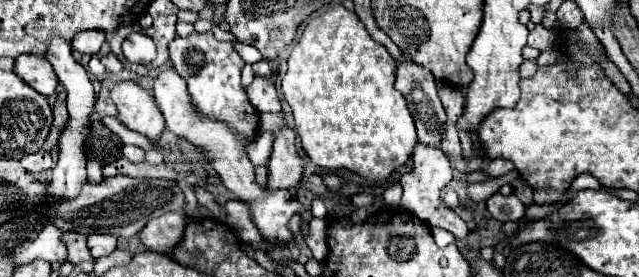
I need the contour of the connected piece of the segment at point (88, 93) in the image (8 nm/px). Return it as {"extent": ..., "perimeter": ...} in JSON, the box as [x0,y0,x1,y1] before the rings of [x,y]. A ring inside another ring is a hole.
{"extent":[46,37,94,197],"perimeter":[[[54,37],[54,41],[50,41],[50,49],[48,49],[46,59],[54,67],[60,83],[66,87],[68,113],[70,113],[68,127],[60,135],[60,159],[52,171],[52,179],[48,183],[48,193],[54,197],[76,197],[78,189],[86,181],[86,153],[84,153],[84,149],[86,149],[86,141],[90,137],[90,127],[92,127],[90,115],[94,109],[94,87],[92,87],[92,81],[88,79],[86,69],[78,61],[74,61],[74,57],[70,53],[70,45],[66,45],[62,41],[62,37]]]}

